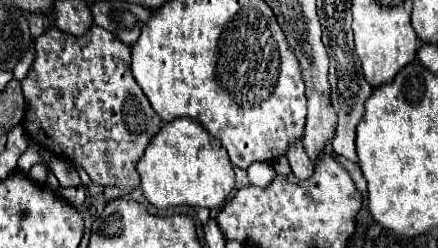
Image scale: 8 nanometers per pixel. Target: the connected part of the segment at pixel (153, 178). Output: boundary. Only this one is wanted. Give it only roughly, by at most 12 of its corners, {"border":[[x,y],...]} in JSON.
{"border":[[188,117],[166,123],[136,167],[154,207],[222,207],[226,149]]}

